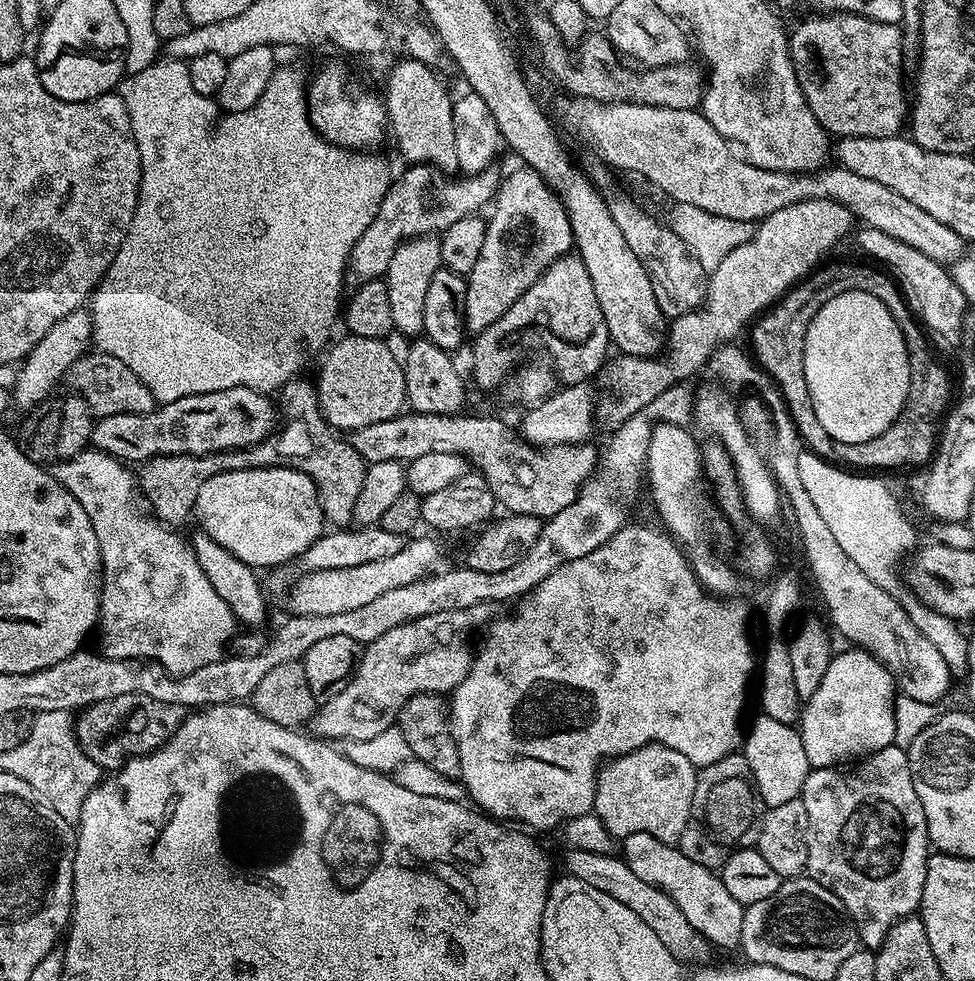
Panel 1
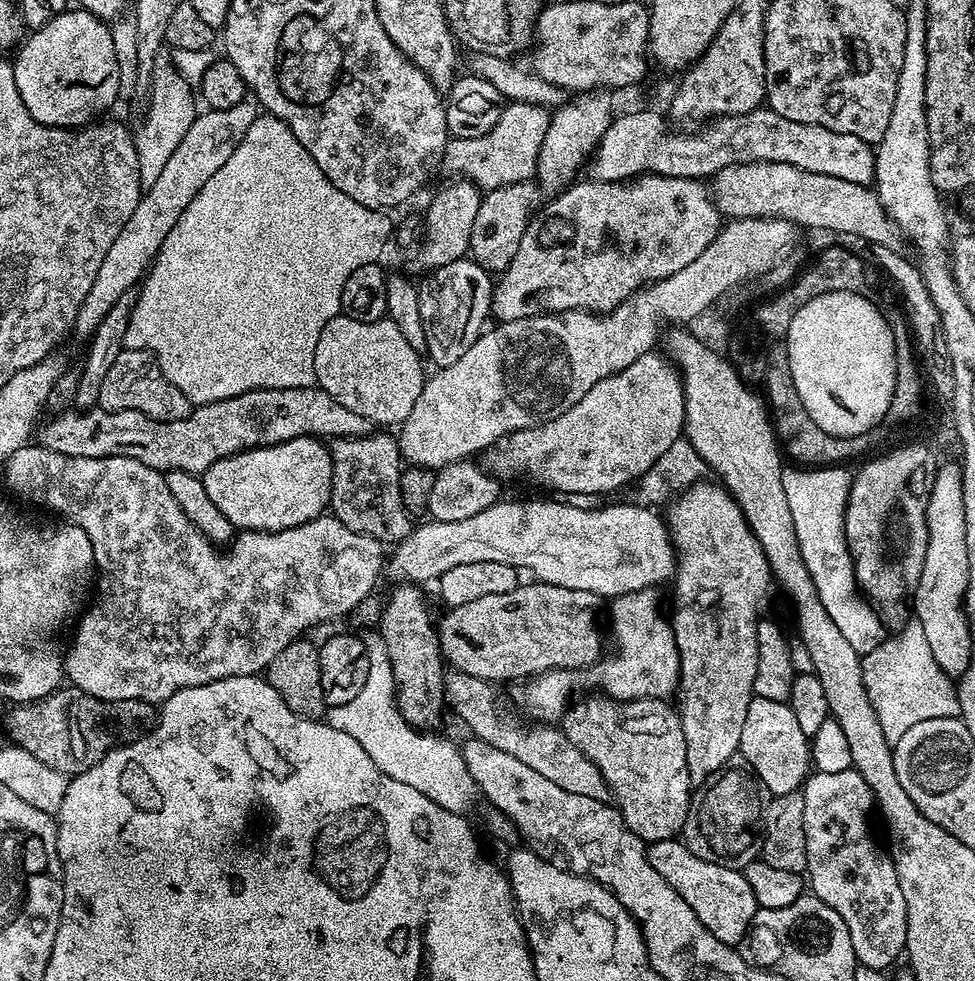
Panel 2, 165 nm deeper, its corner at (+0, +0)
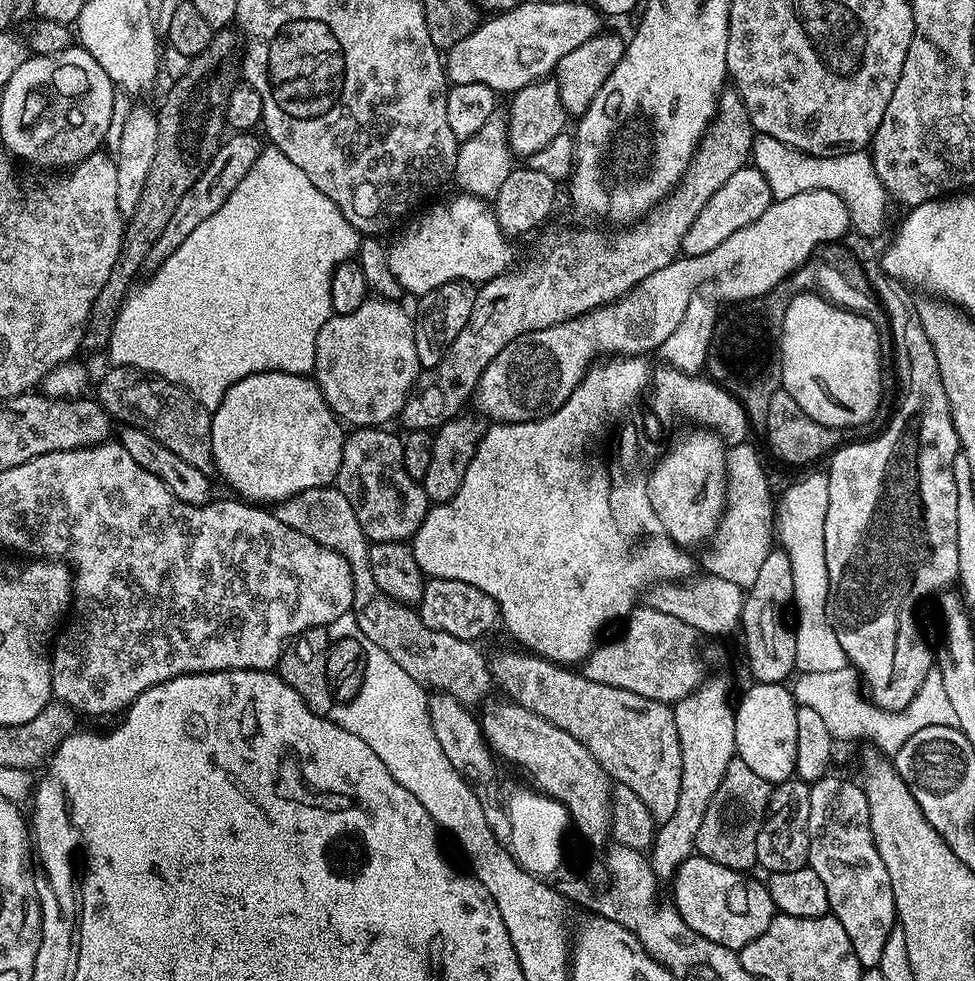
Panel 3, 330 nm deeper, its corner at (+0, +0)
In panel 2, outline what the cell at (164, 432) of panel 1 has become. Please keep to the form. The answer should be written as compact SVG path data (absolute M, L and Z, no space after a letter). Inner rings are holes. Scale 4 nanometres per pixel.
M319 386L259 388L234 398L224 398L222 402L197 404L189 416L174 422L158 422L138 410L107 412L98 406L87 410L61 412L48 419L52 420L45 419L38 428L38 443L46 450L54 450L58 454L66 454L74 458L106 458L107 456L134 458L134 462L142 462L142 466L150 466L156 472L165 474L174 470L203 474L210 466L214 466L214 462L222 458L230 458L250 448L265 448L282 442L290 442L294 438L303 436L358 438L371 436L374 432L374 425L370 418L362 418L362 414L354 414L354 410L346 410L346 406L334 402L334 398L330 398L330 394L326 394Z

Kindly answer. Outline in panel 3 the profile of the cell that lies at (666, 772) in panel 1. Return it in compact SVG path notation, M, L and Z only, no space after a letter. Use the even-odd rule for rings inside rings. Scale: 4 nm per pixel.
M524 650L515 651L500 652L490 660L492 679L499 687L500 684L504 687L504 694L511 701L546 718L554 726L566 730L570 738L578 738L578 742L582 742L582 746L594 754L594 758L616 784L630 786L630 790L634 790L634 794L646 802L646 810L650 810L657 822L668 820L678 807L678 790L682 790L682 746L678 742L678 726L674 722L672 708L662 702L642 698L642 694L594 682L579 671L556 664L553 660L545 660L542 656Z

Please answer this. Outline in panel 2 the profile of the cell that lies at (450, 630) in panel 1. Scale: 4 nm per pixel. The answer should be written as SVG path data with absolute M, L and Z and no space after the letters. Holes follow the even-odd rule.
M517 583L516 588L510 590L510 594L486 594L474 602L466 602L457 608L448 608L441 620L439 617L440 655L444 657L449 669L489 682L523 682L555 668L587 670L601 659L606 648L605 633L604 636L600 633L601 597L586 590L570 590L566 586L531 583Z

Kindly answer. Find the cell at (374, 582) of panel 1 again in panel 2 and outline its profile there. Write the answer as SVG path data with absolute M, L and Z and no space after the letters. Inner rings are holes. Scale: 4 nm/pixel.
M552 498L556 500L507 500L501 499L499 502L491 504L486 510L482 510L482 514L474 514L474 518L466 518L466 522L438 522L429 519L428 524L417 523L412 529L412 533L405 538L401 544L395 545L391 549L390 555L386 560L387 575L393 576L396 582L424 582L420 580L439 581L442 574L446 574L446 570L450 570L454 566L466 566L470 562L506 562L506 566L523 570L529 568L533 572L535 579L542 584L553 584L554 586L566 586L570 590L586 590L590 594L601 598L615 598L622 594L630 594L631 592L641 592L647 588L656 588L673 579L676 570L676 549L672 546L672 537L668 535L668 525L662 519L659 511L653 510L651 507L644 507L635 502L628 504L608 504L605 508L579 508L579 503L568 502L572 504L563 504L563 499Z

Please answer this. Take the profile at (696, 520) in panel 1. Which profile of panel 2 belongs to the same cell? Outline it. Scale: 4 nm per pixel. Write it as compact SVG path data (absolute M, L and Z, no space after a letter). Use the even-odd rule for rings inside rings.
M699 482L683 489L677 495L680 497L677 498L676 504L669 503L667 505L667 508L669 507L668 516L666 512L668 535L672 537L672 546L676 549L676 570L674 573L676 605L673 606L672 612L670 608L670 619L676 645L678 646L678 654L680 655L680 687L678 689L680 704L678 703L678 711L680 713L682 734L686 734L686 766L692 783L696 786L699 786L707 776L714 774L714 770L721 768L730 757L737 755L740 751L742 726L746 723L746 710L750 710L750 702L753 698L754 674L758 674L758 626L762 619L760 611L763 610L764 603L768 600L768 587L773 587L774 584L772 571L766 562L766 554L762 550L758 538L754 538L742 510L736 505L736 499L719 483L706 483Z

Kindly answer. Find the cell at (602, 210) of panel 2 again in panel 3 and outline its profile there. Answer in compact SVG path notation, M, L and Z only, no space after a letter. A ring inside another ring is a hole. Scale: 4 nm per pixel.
M756 166L739 168L734 174L730 174L727 182L722 182L722 186L718 186L718 194L714 194L714 198L710 198L710 202L702 206L702 214L698 214L694 226L686 230L683 255L710 254L710 250L714 250L714 246L722 246L722 242L726 242L730 234L738 234L738 230L750 226L752 222L758 222L758 218L766 214L772 202L771 188L759 169Z

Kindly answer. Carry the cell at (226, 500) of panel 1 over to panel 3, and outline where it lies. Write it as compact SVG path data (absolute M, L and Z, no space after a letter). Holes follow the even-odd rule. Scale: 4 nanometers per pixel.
M259 372L242 378L227 391L211 418L214 468L236 491L233 493L237 497L260 506L272 506L294 494L302 494L302 490L335 485L338 466L342 466L346 428L324 401L320 385L311 375Z

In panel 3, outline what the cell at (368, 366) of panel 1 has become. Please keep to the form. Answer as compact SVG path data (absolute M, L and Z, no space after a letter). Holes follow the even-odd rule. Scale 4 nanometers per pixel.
M369 298L350 314L334 314L326 326L318 330L314 379L320 385L324 401L345 425L371 428L387 425L387 420L395 421L408 401L408 393L416 385L422 369L418 362L418 350L414 346L414 316L402 305L394 300Z

